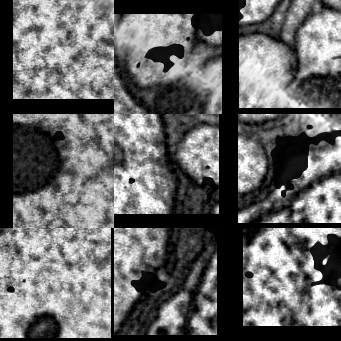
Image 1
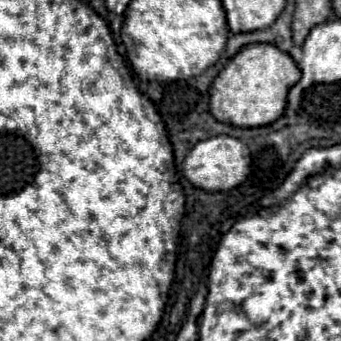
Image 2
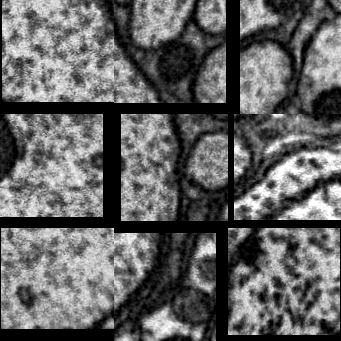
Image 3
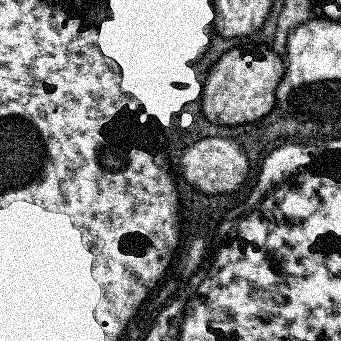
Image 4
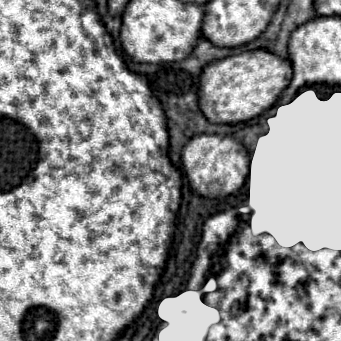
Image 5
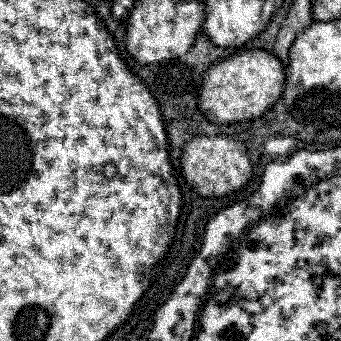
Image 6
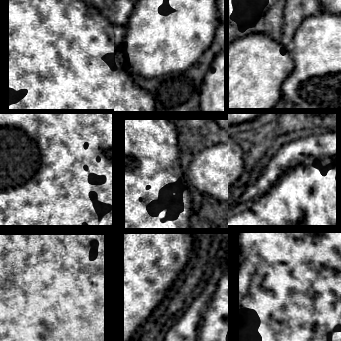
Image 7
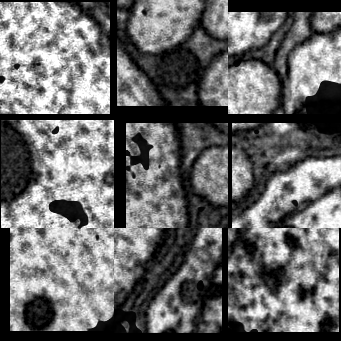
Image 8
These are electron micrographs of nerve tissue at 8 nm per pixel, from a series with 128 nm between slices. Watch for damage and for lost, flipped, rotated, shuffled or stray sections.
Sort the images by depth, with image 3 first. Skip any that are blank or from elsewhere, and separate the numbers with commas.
3, 8, 6, 5, 1, 4, 7, 2

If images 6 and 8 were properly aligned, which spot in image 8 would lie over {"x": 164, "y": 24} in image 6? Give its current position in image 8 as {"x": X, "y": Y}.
{"x": 167, "y": 16}

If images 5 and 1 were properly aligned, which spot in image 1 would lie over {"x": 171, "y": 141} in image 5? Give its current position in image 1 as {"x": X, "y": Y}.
{"x": 169, "y": 132}

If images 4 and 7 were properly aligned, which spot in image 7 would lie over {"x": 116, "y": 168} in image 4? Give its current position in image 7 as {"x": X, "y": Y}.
{"x": 130, "y": 174}

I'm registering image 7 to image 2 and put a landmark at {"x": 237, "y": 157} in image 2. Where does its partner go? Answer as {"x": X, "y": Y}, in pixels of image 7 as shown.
{"x": 228, "y": 155}

